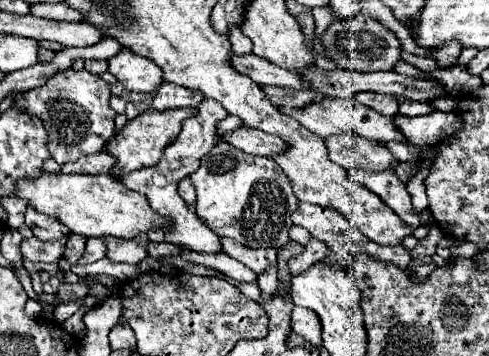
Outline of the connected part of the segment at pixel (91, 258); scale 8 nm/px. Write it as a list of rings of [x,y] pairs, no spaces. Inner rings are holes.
[[[88,238],[86,240],[86,252],[84,252],[84,258],[80,260],[80,264],[90,264],[90,262],[96,262],[104,256],[106,256],[106,240]]]

